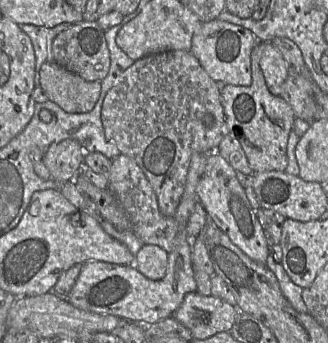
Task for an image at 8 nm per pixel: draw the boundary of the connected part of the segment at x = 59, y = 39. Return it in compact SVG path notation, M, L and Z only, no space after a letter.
M80 21L60 32L52 41L50 59L86 81L101 82L108 74L110 55L104 31L96 21Z

